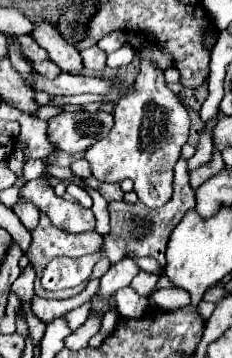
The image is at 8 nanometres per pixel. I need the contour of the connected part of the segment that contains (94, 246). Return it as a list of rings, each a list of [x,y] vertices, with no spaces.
[[[40,214],[40,222],[36,226],[36,230],[32,230],[32,242],[30,242],[30,248],[24,252],[24,256],[30,260],[34,272],[36,272],[36,282],[34,282],[34,288],[36,288],[36,296],[40,298],[72,298],[76,294],[80,294],[84,288],[86,288],[86,282],[76,286],[76,288],[68,288],[68,290],[62,290],[62,292],[48,292],[42,288],[40,284],[40,276],[42,276],[42,270],[46,266],[46,262],[50,262],[52,258],[56,256],[70,256],[70,258],[76,258],[76,256],[84,256],[84,254],[92,254],[92,252],[100,252],[102,250],[102,236],[96,234],[96,232],[86,232],[86,234],[68,234],[56,226],[52,226],[52,222],[48,222],[48,218],[44,218],[44,214]]]

